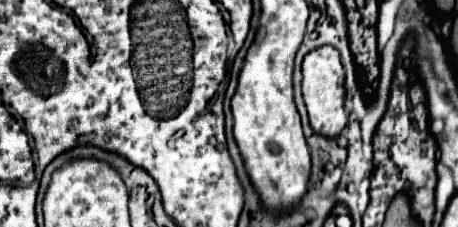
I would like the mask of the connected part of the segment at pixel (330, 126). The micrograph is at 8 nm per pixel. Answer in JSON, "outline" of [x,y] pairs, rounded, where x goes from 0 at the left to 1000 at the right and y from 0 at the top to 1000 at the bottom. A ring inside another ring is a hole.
{"outline":[[[697,207],[662,260],[662,436],[675,489],[675,542],[688,586],[705,604],[740,604],[758,559],[758,498],[749,480],[753,436],[753,313],[731,207]]]}

